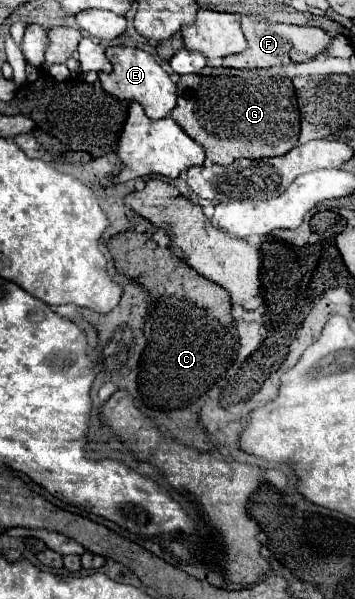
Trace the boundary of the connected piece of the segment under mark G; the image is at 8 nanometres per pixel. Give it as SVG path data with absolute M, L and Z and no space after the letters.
M182 75L176 83L178 103L172 119L198 141L206 157L218 165L230 165L240 157L260 159L288 153L298 143L300 113L296 93L286 77L242 75Z

